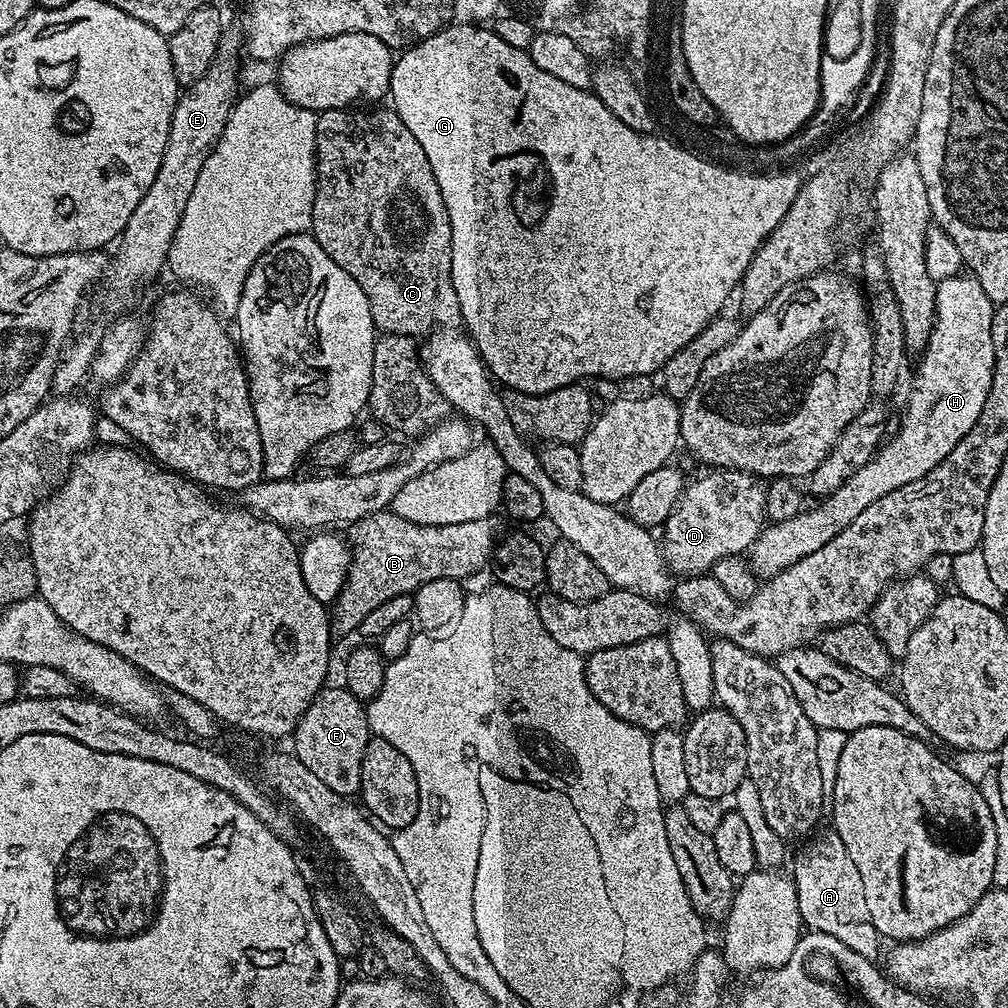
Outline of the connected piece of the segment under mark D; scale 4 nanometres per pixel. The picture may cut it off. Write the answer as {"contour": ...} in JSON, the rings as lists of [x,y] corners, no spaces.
{"contour":[[[717,469],[709,473],[685,487],[675,511],[662,528],[665,561],[669,569],[680,576],[705,573],[722,558],[745,553],[764,528],[765,483],[749,472],[736,469]]]}

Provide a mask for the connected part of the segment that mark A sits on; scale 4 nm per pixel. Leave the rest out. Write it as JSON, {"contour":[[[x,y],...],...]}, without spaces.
{"contour":[[[830,826],[817,829],[804,843],[795,862],[792,877],[795,882],[795,890],[798,894],[798,906],[801,923],[809,930],[828,934],[832,938],[838,938],[845,943],[848,949],[861,954],[868,961],[875,963],[880,952],[882,938],[874,926],[870,916],[870,910],[866,905],[866,894],[863,891],[862,876],[855,866],[854,860],[850,858],[849,850],[841,835]]]}

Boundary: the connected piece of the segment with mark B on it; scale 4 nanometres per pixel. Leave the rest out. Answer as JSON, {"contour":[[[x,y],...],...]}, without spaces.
{"contour":[[[375,512],[351,525],[351,568],[331,605],[330,631],[333,637],[348,636],[371,612],[376,612],[387,600],[416,589],[432,579],[466,581],[479,568],[489,567],[496,551],[500,532],[499,515],[481,520],[464,520],[460,524],[415,524],[397,512]]]}

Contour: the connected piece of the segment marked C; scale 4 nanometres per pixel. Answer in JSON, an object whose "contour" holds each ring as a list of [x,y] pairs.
{"contour":[[[353,106],[351,108],[331,108],[319,113],[316,117],[316,193],[312,203],[312,227],[310,235],[316,239],[318,246],[362,286],[362,294],[370,302],[370,314],[374,326],[381,333],[393,332],[413,338],[424,338],[436,329],[455,329],[461,323],[458,293],[454,290],[452,277],[452,239],[450,238],[450,218],[446,214],[446,202],[442,202],[442,190],[438,190],[438,178],[434,178],[434,170],[430,170],[430,158],[426,158],[426,150],[418,146],[414,134],[406,130],[406,122],[398,118],[391,107],[385,106]]]}

